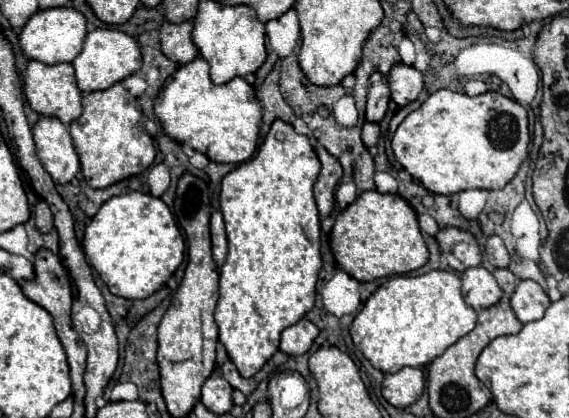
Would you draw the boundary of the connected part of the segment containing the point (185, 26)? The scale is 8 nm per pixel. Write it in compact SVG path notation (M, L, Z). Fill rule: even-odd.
M164 21L162 27L160 27L162 53L178 65L192 61L198 55L198 51L194 47L192 39L190 39L190 33L192 33L190 21L184 21L184 23L178 23L178 25Z

